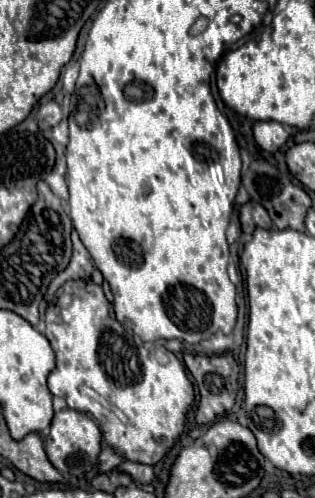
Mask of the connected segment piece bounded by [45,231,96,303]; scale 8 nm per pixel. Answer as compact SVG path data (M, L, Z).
M76 231L72 232L72 260L70 260L70 264L68 264L68 268L64 270L64 272L60 272L56 278L51 282L45 292L45 299L48 303L54 297L56 290L66 280L72 280L72 278L90 278L90 274L94 272L94 260L90 258L90 254L88 254L88 250L84 248L84 244L80 242L80 238Z

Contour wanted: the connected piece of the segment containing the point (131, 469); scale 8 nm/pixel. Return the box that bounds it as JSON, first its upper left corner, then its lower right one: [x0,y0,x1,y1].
[118,462,154,482]

